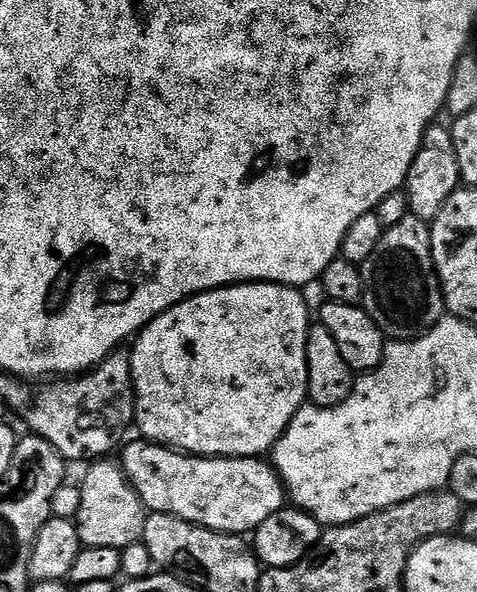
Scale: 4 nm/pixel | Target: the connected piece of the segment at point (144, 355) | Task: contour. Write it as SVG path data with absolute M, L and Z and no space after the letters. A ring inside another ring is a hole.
M238 283L231 287L217 287L215 291L202 291L191 299L183 299L170 310L162 312L156 319L151 319L135 336L130 347L132 357L132 390L136 392L135 430L140 430L145 440L161 443L174 451L189 455L202 455L217 459L251 459L271 452L272 446L280 440L282 433L294 421L300 407L308 399L308 366L306 365L306 337L308 303L304 300L305 292L295 287L281 287L278 283Z

